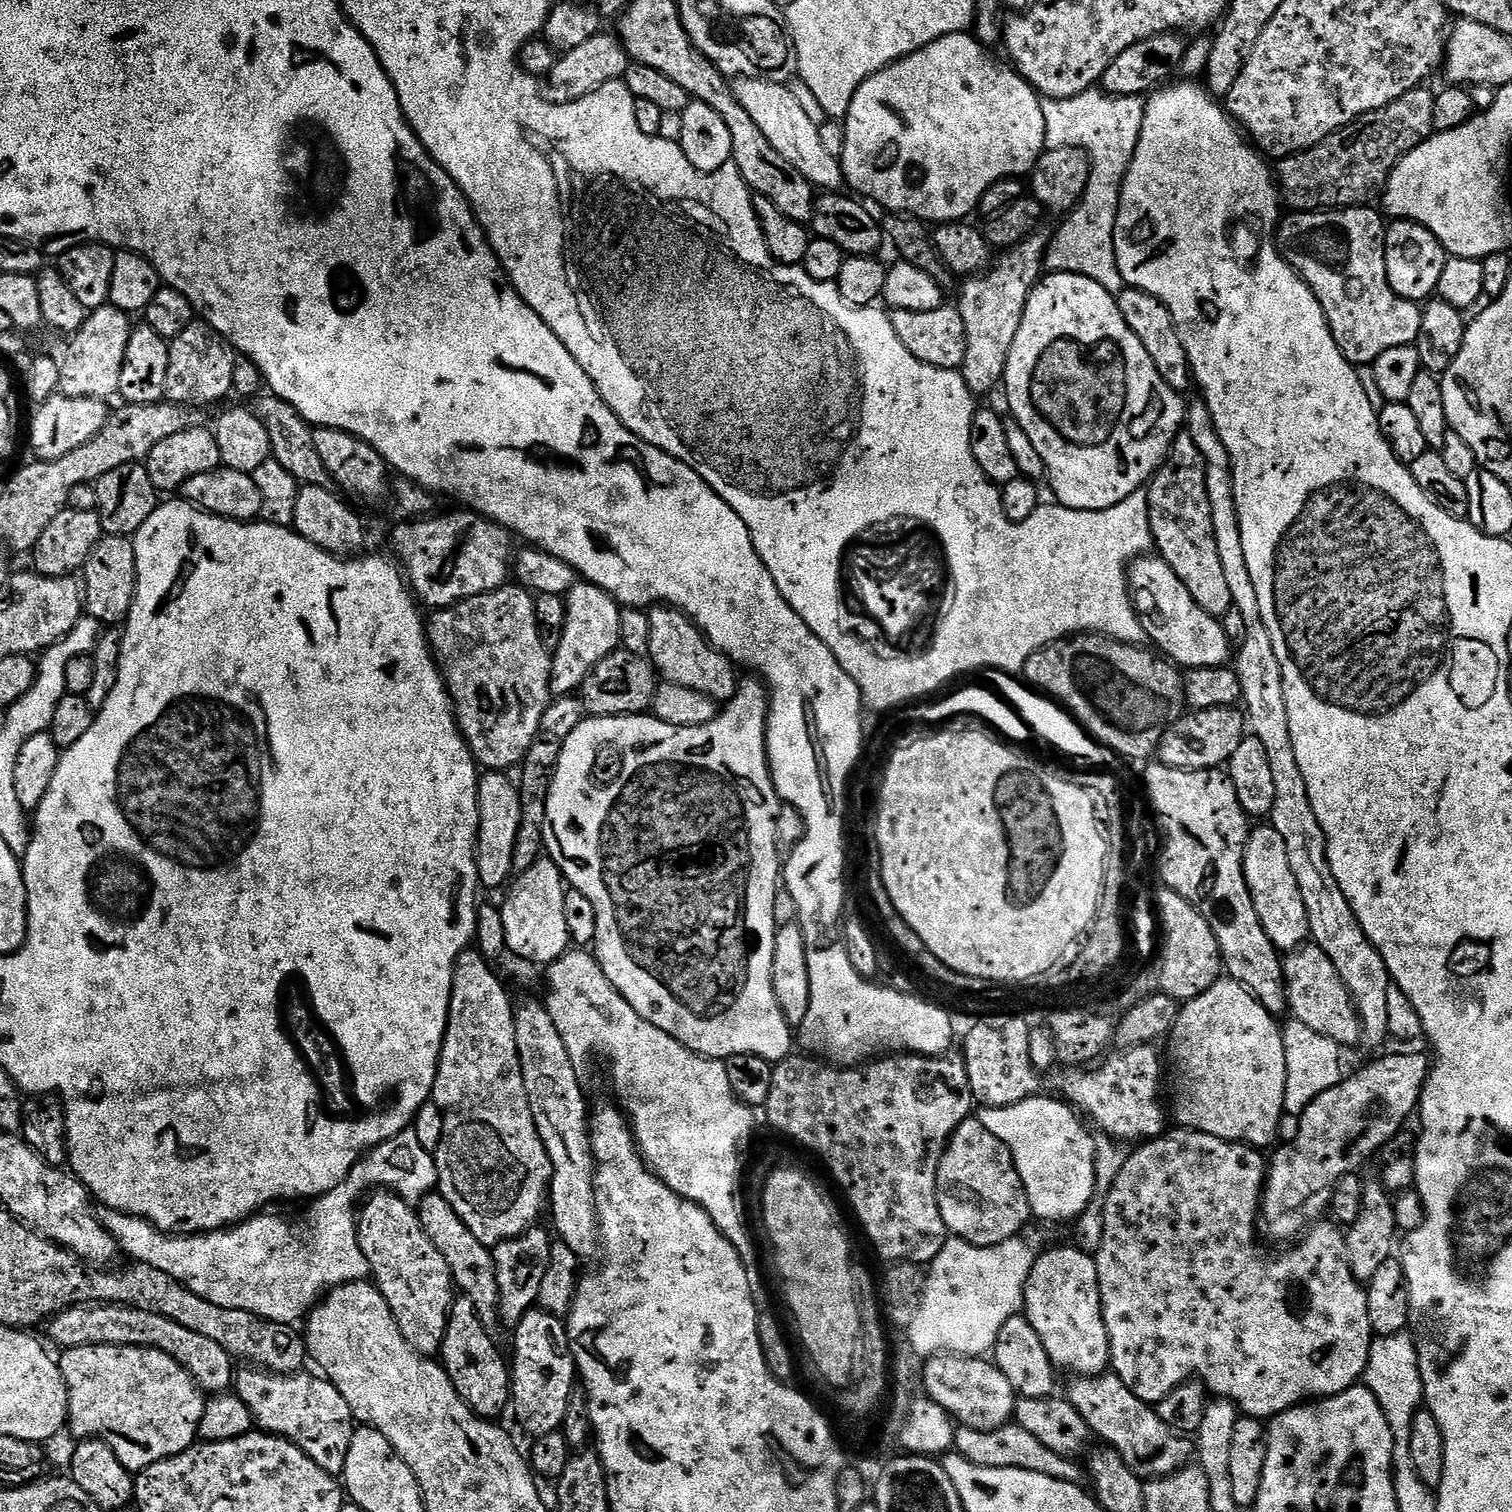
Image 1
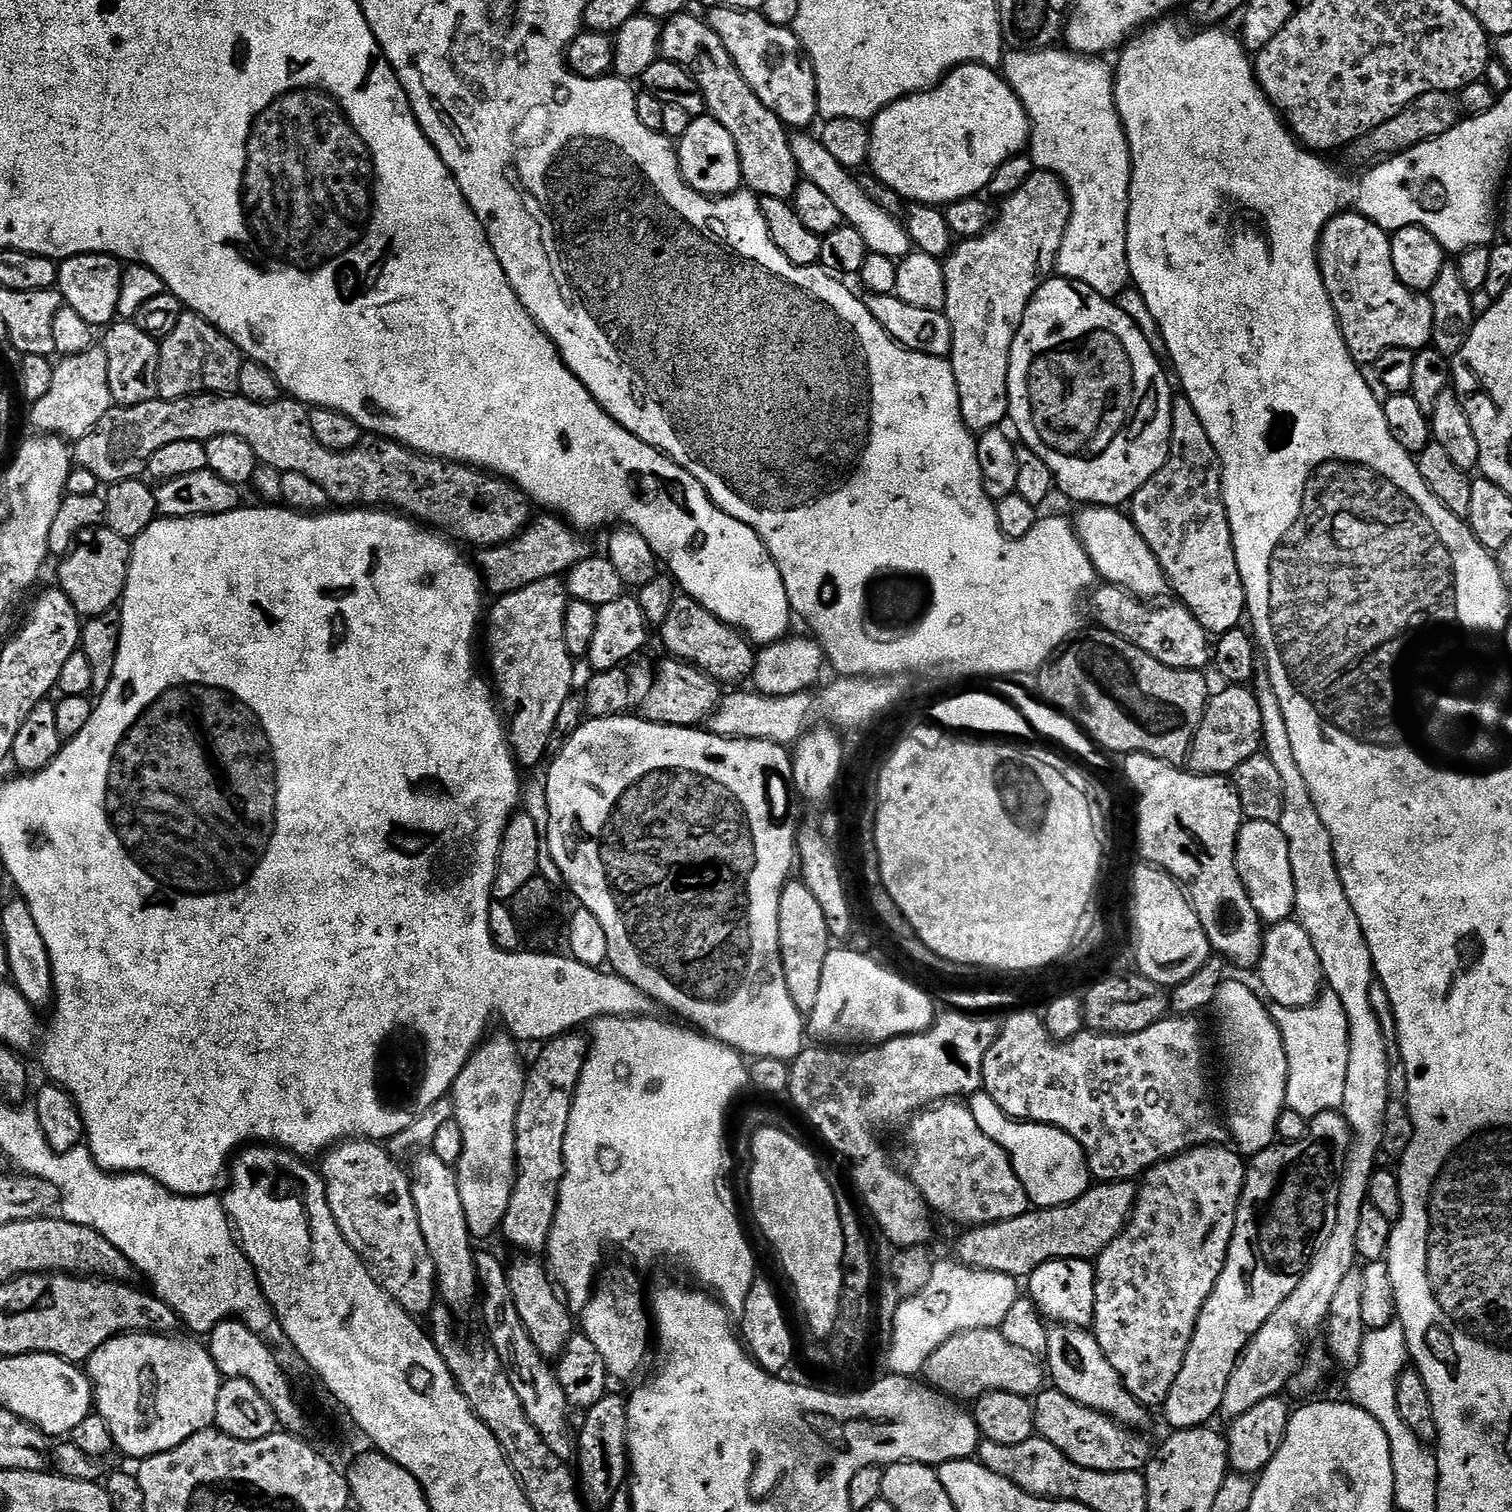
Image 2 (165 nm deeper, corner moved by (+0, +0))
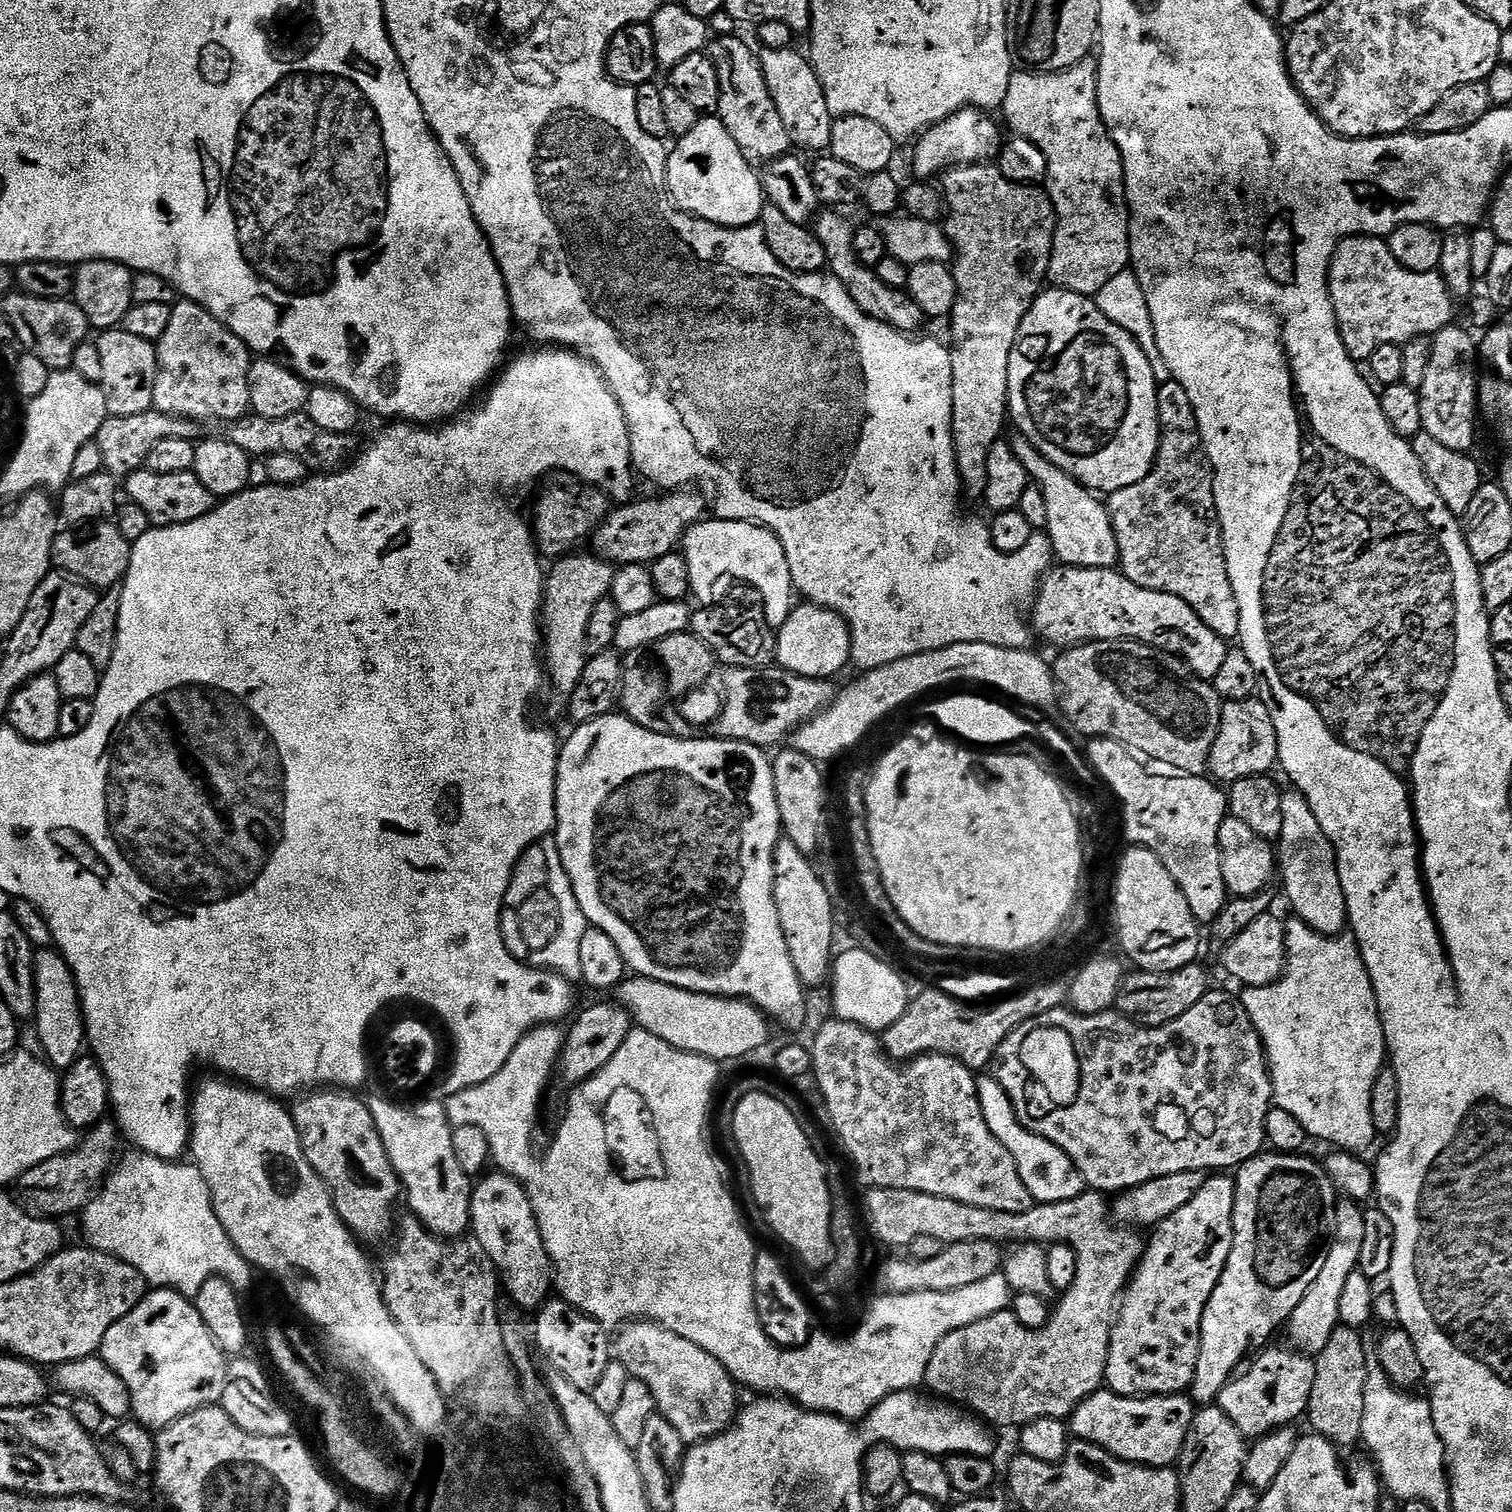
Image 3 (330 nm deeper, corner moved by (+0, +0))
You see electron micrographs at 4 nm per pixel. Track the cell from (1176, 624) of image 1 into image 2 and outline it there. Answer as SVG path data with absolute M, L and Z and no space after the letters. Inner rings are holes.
M1084 506L1080 513L1074 516L1076 536L1082 542L1090 562L1094 566L1097 577L1101 581L1125 588L1133 596L1140 597L1145 602L1155 601L1163 592L1169 591L1168 579L1154 558L1154 550L1146 546L1146 538L1132 523L1131 515L1122 513L1112 506Z

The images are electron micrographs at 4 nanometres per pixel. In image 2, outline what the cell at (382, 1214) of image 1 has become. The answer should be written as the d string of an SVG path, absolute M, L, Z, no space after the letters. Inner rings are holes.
M357 1138L354 1140L345 1140L331 1148L327 1152L323 1153L322 1161L324 1165L319 1165L318 1171L321 1176L324 1177L324 1187L328 1190L328 1205L330 1210L334 1214L336 1219L336 1225L340 1233L346 1238L346 1242L353 1248L355 1252L360 1255L361 1260L368 1265L369 1269L374 1273L377 1280L380 1281L382 1287L384 1287L388 1293L392 1295L397 1302L403 1306L411 1316L420 1318L422 1314L431 1313L434 1305L438 1300L438 1285L436 1282L436 1271L434 1270L434 1262L430 1258L430 1250L426 1250L426 1242L422 1238L422 1226L418 1226L418 1210L414 1206L414 1198L412 1197L412 1182L407 1171L404 1172L399 1168L397 1157L393 1156L388 1151L387 1147L383 1143L375 1140L366 1140L363 1138Z

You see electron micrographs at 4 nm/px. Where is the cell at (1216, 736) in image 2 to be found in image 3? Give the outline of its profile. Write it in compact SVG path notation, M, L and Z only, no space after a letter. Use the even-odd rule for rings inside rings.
M1260 698L1227 701L1220 709L1220 725L1210 750L1208 772L1217 781L1230 786L1242 778L1271 773L1279 759L1278 734L1274 730L1271 707L1267 703L1264 705Z

